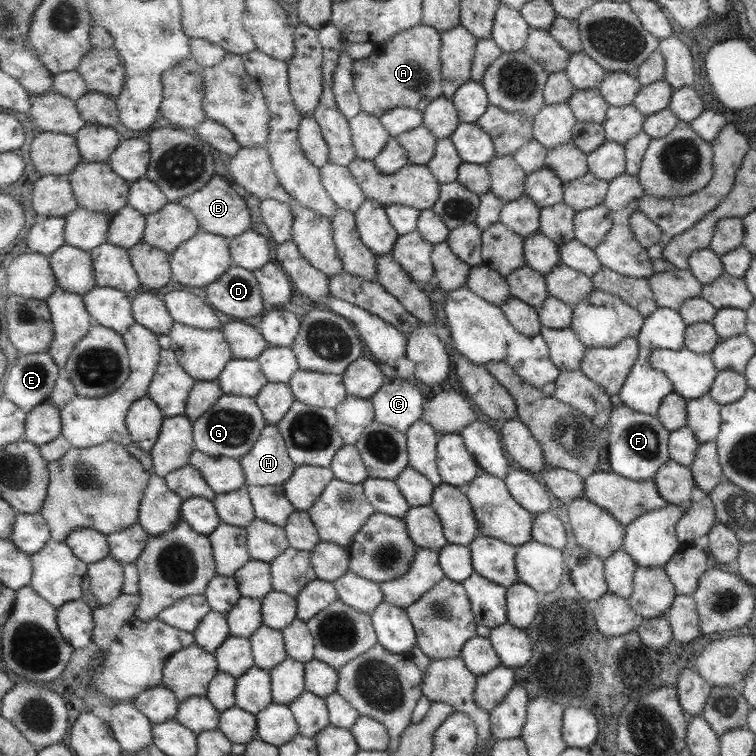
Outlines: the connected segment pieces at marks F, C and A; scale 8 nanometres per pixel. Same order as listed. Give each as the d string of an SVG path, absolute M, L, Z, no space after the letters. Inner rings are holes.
M620 404L613 409L609 422L608 452L611 471L631 480L653 479L660 468L670 460L670 431L659 417L639 412Z
M387 379L383 387L372 397L376 409L376 422L387 424L399 432L407 432L423 418L423 392L406 379Z
M419 24L417 27L392 36L383 43L376 44L368 57L357 59L354 62L354 85L360 96L362 110L380 117L385 111L403 106L424 111L436 98L444 96L444 74L441 60L442 32Z

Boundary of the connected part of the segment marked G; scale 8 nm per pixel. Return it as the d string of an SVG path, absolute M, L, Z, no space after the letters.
M224 395L209 411L194 422L196 448L209 456L240 459L248 454L269 426L255 397Z

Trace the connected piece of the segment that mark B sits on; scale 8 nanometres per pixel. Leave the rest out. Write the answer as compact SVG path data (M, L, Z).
M216 174L200 191L184 196L181 200L177 200L177 202L193 211L197 220L200 220L202 230L224 236L230 240L249 231L251 224L253 224L249 206L233 190L231 183L227 182L226 179L223 180L221 175Z

